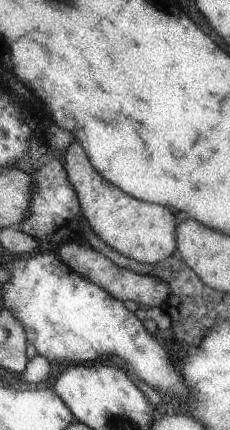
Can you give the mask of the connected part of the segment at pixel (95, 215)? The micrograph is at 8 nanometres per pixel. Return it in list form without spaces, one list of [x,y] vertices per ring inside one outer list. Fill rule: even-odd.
[[[71,142],[64,151],[63,166],[67,180],[75,191],[81,214],[87,220],[90,230],[107,246],[127,258],[151,265],[176,254],[175,218],[167,208],[137,200],[106,181],[95,170],[77,142]]]

